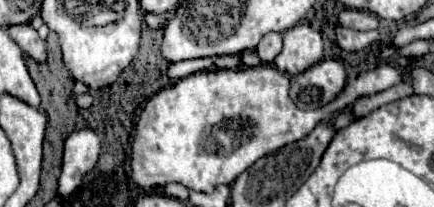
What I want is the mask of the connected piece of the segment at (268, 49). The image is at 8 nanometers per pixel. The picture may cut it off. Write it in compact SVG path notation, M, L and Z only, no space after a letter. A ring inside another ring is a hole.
M267 33L267 35L261 39L261 43L257 45L257 55L261 57L261 61L271 63L271 61L279 55L281 47L283 47L281 33Z

